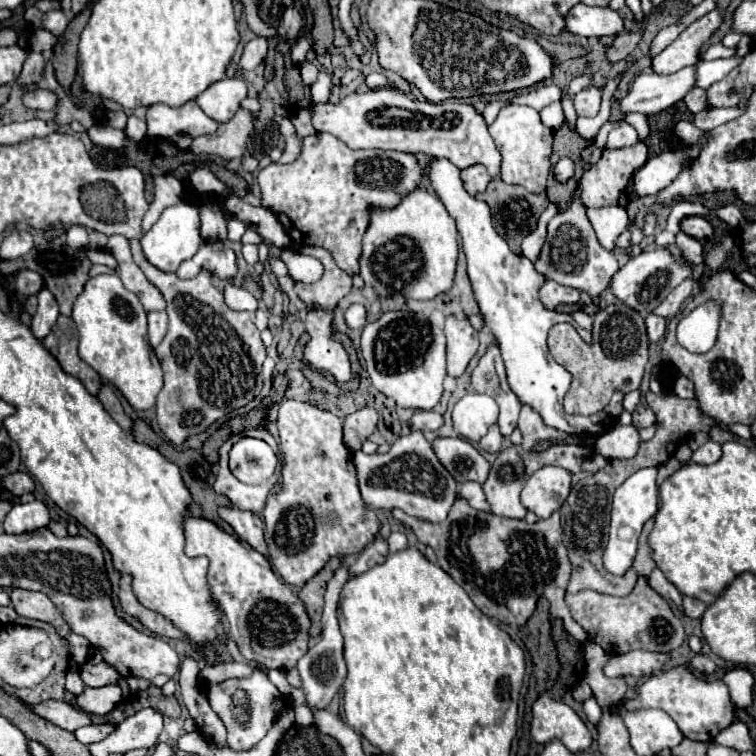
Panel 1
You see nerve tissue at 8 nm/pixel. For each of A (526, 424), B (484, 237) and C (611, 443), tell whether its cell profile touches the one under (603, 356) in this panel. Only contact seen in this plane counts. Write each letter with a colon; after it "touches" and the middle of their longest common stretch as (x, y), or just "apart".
A: apart
B: touches (570, 374)
C: apart

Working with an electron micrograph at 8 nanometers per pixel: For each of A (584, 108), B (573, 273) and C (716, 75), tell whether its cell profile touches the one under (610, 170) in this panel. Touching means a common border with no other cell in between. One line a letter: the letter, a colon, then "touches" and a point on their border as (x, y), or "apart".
A: apart
B: touches (581, 200)
C: apart

